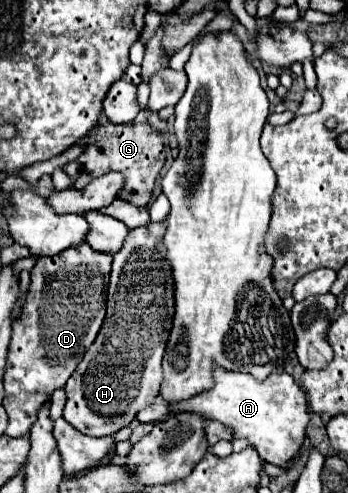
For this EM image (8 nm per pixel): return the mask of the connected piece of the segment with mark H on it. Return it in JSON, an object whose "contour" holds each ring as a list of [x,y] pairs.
{"contour":[[[149,223],[145,227],[133,229],[123,245],[123,249],[113,257],[111,281],[107,291],[107,315],[103,327],[93,343],[93,347],[85,353],[83,361],[77,365],[73,377],[65,385],[67,403],[63,417],[75,429],[91,437],[107,437],[115,435],[119,429],[127,427],[141,409],[151,405],[159,393],[159,385],[163,381],[161,357],[165,351],[165,343],[171,331],[173,319],[173,279],[171,269],[165,259],[163,247],[165,223]]]}

